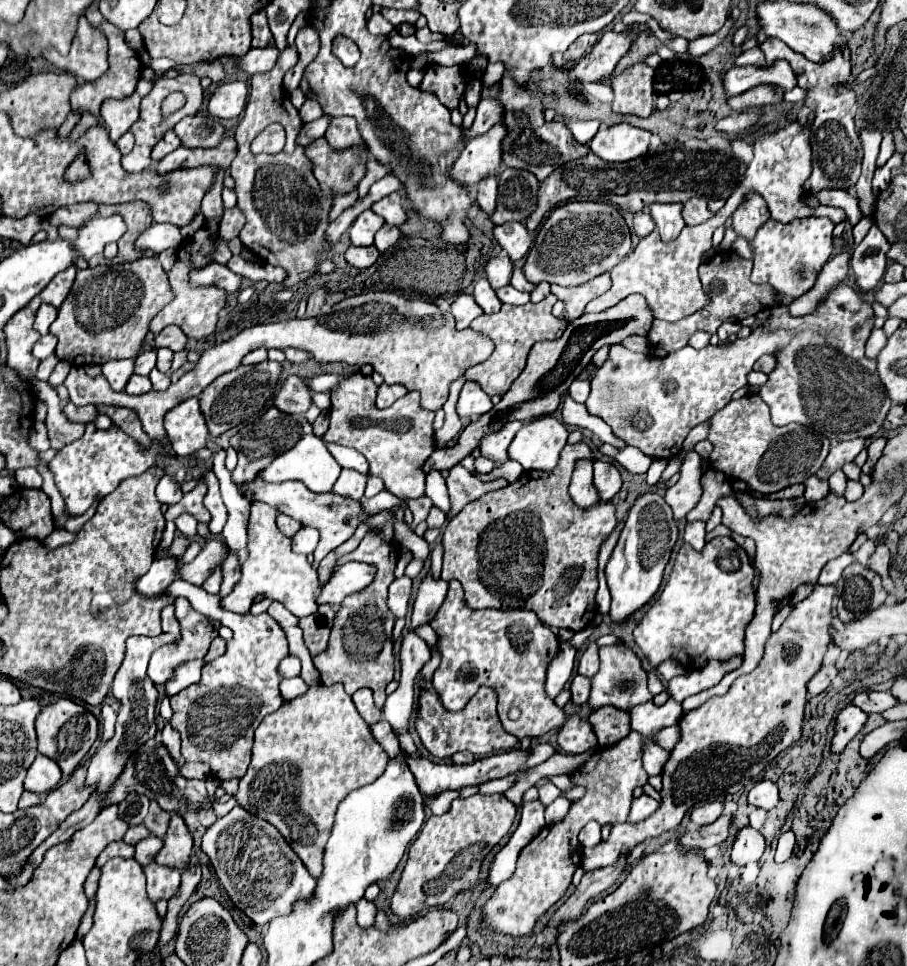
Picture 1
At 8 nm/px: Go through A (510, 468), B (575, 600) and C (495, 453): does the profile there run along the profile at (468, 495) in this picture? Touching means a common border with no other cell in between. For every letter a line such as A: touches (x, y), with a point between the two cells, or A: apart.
A: touches (491, 480)
B: touches (476, 499)
C: apart

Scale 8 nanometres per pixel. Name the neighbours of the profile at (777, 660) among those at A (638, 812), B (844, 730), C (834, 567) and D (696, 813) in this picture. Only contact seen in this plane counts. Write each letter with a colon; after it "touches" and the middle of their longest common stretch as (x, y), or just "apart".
A: touches (646, 817)
B: apart
C: touches (827, 584)
D: touches (702, 803)

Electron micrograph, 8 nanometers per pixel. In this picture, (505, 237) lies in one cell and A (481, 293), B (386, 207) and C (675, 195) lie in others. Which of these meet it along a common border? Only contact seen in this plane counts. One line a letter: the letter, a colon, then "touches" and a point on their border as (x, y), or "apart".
A: apart
B: apart
C: touches (527, 229)

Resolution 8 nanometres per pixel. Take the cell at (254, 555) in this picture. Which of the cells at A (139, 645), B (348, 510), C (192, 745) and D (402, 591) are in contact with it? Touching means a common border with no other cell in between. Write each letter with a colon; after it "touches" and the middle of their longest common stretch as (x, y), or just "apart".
A: apart
B: touches (267, 504)
C: touches (230, 610)
D: apart

